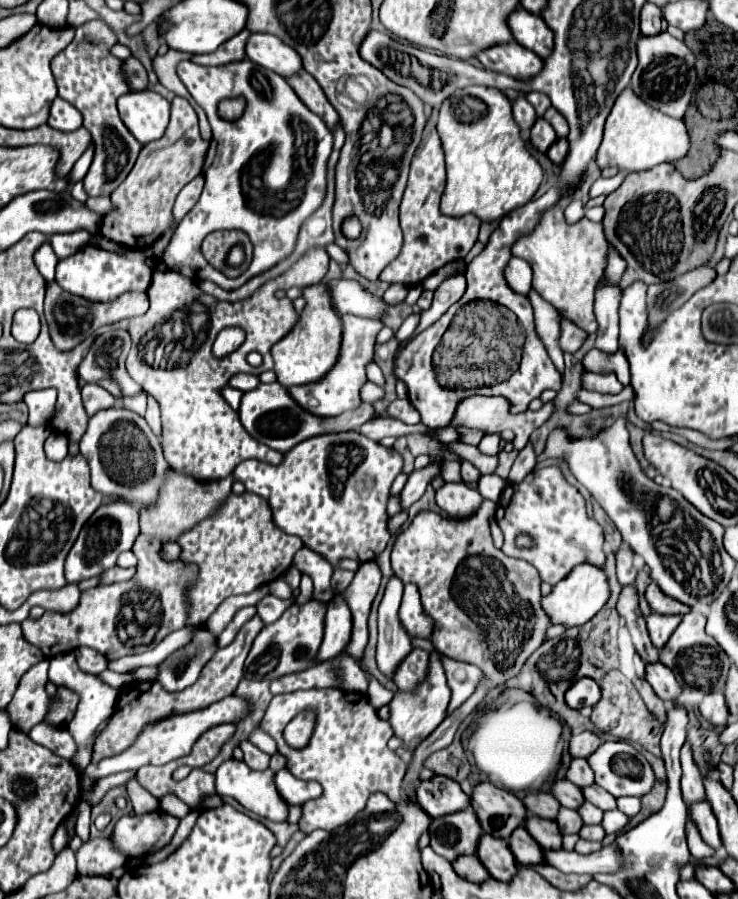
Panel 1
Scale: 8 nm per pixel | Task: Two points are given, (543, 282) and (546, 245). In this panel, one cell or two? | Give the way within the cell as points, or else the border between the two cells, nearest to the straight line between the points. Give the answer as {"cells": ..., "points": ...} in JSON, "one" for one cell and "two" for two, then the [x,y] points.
{"cells":"one","points":[[543,264]]}

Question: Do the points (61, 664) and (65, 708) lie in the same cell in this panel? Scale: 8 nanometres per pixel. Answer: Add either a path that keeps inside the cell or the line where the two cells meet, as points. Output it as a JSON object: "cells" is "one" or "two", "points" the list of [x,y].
{"cells":"two","points":[[58,687],[68,687],[68,689],[72,689],[72,691],[75,691],[80,696],[74,718],[67,726]]}

